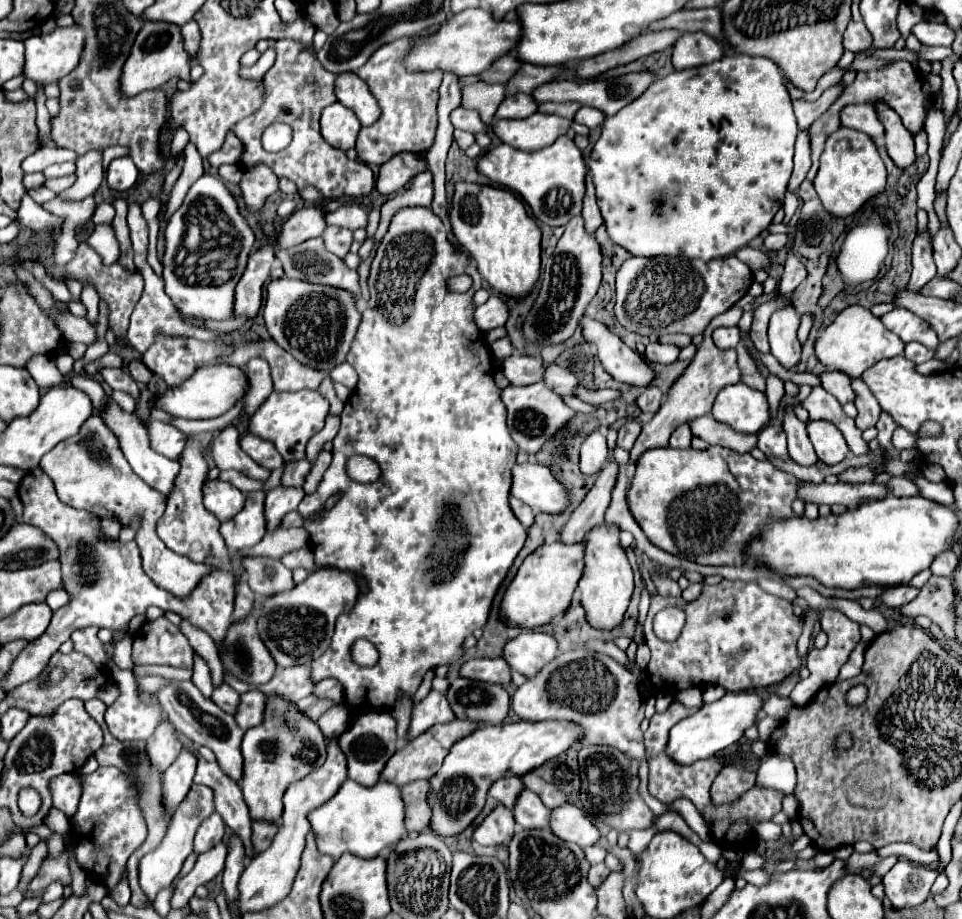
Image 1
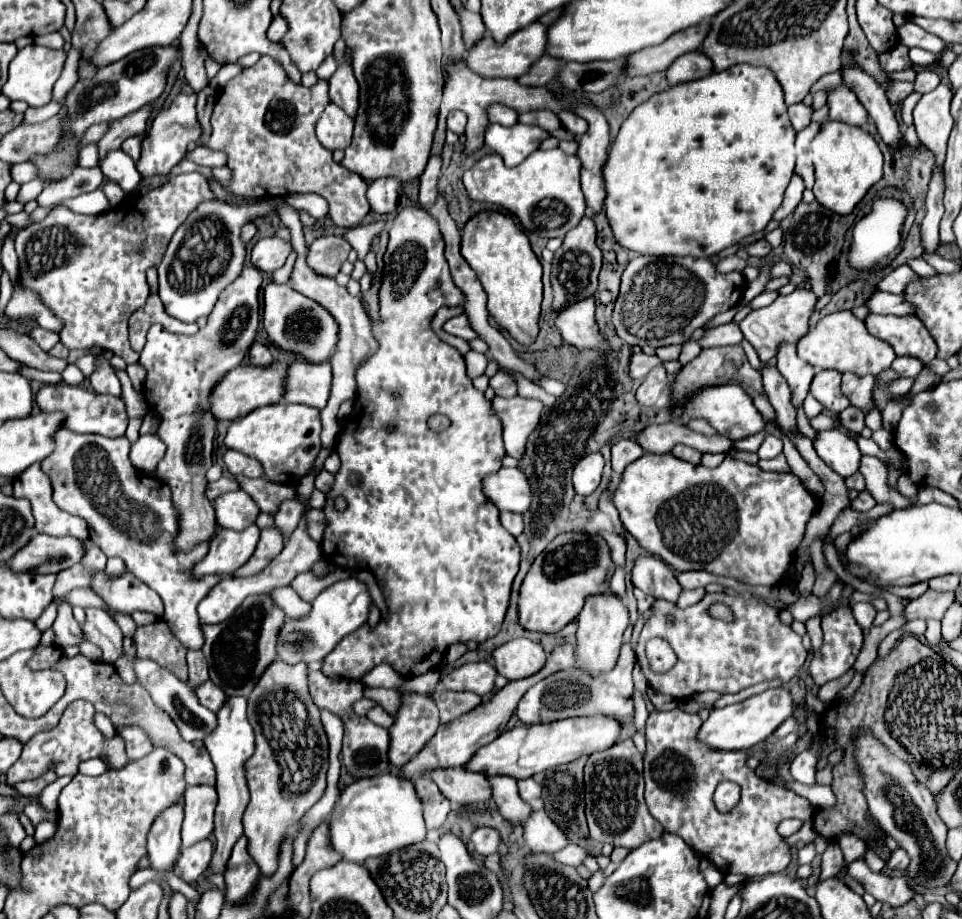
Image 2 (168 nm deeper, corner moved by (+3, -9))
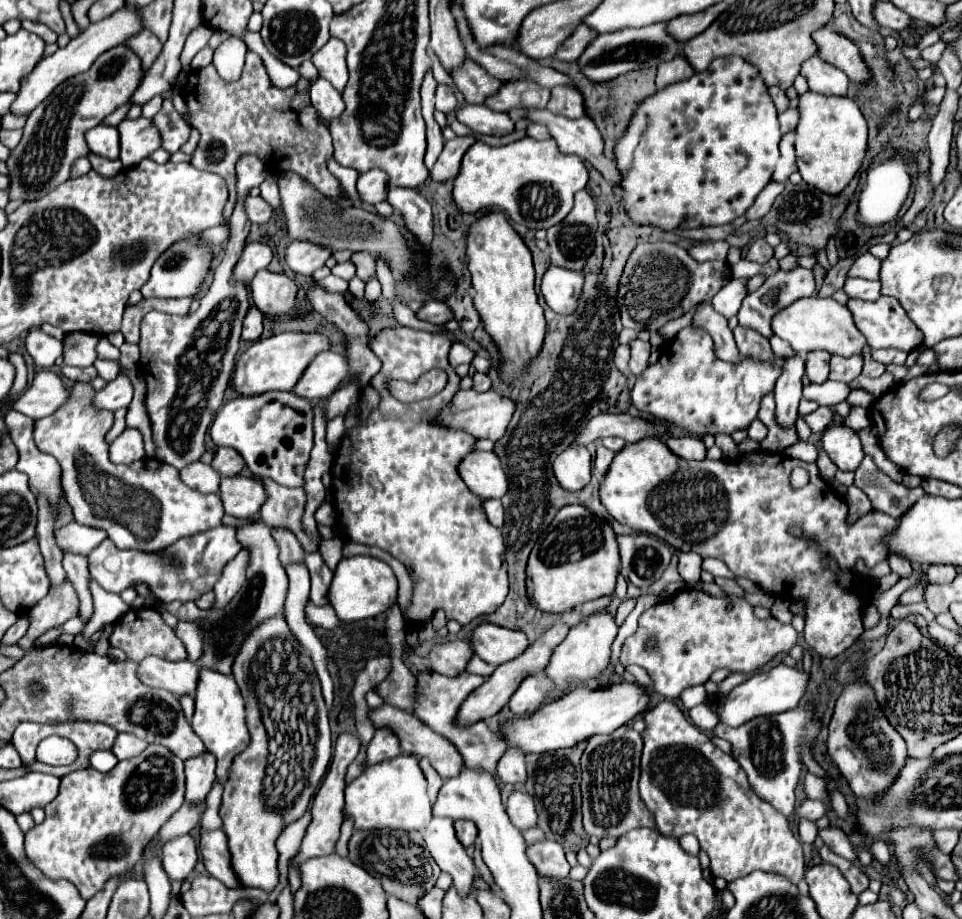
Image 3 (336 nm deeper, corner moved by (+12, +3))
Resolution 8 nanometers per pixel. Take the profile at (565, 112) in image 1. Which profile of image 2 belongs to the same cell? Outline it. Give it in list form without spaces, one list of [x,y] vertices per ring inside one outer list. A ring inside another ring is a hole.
[[[551,110],[521,112],[521,114],[517,116],[517,122],[521,122],[521,124],[533,124],[533,126],[539,126],[539,128],[543,128],[543,130],[547,130],[547,132],[561,128],[561,122],[559,122],[557,114],[551,112]]]

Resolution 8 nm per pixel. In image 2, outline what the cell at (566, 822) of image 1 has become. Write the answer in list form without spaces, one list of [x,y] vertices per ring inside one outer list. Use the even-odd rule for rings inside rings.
[[[545,810],[531,812],[523,824],[523,840],[531,852],[553,854],[569,844],[567,836],[545,816]]]

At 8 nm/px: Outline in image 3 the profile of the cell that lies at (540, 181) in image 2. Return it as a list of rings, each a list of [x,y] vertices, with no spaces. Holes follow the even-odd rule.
[[[522,138],[504,146],[486,146],[482,142],[474,142],[462,158],[460,174],[454,180],[454,202],[462,212],[478,212],[488,208],[498,208],[508,214],[514,222],[524,224],[526,228],[550,228],[560,224],[574,204],[574,194],[584,190],[588,182],[588,170],[584,160],[576,154],[562,154],[556,142],[550,140],[534,140]]]

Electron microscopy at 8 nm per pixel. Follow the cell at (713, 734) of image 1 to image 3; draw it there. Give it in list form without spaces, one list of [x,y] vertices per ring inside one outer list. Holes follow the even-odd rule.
[[[780,664],[776,668],[772,668],[770,672],[764,674],[756,674],[750,680],[738,684],[722,702],[720,706],[720,720],[722,724],[736,728],[740,724],[746,724],[748,720],[756,718],[756,716],[770,716],[770,714],[780,714],[786,710],[792,710],[798,706],[800,698],[804,696],[808,684],[808,676],[796,668],[788,668],[786,664]]]

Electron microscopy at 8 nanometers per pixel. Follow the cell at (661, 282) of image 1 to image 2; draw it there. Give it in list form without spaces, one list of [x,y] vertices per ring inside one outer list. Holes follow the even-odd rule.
[[[637,256],[629,262],[621,278],[621,292],[613,310],[617,336],[629,346],[671,346],[689,340],[693,330],[709,318],[737,306],[745,292],[741,272],[719,274],[707,258],[693,256]]]

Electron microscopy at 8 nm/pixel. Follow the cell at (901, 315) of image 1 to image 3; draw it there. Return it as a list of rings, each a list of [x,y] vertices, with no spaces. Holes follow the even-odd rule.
[[[880,296],[876,302],[850,300],[846,306],[850,308],[858,330],[866,336],[872,350],[876,350],[876,348],[898,348],[898,350],[904,350],[904,352],[912,352],[912,350],[922,346],[922,340],[924,340],[922,332],[908,318],[908,314],[904,312],[904,308],[900,306],[898,300],[888,298],[888,296]]]

